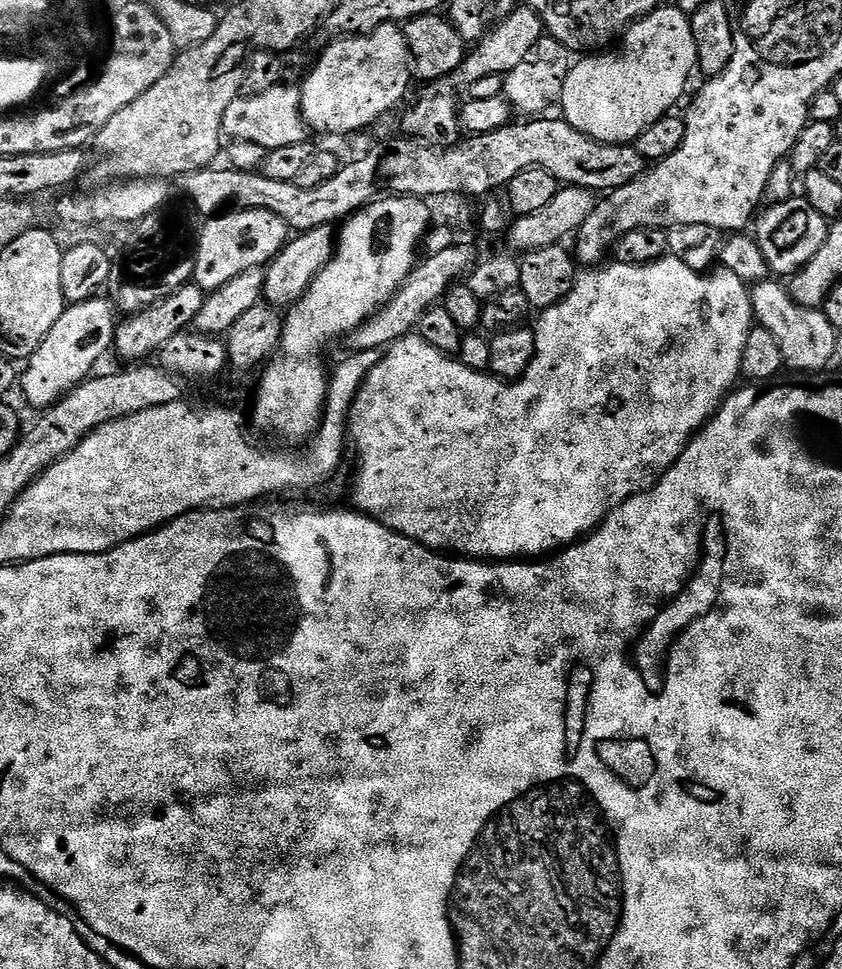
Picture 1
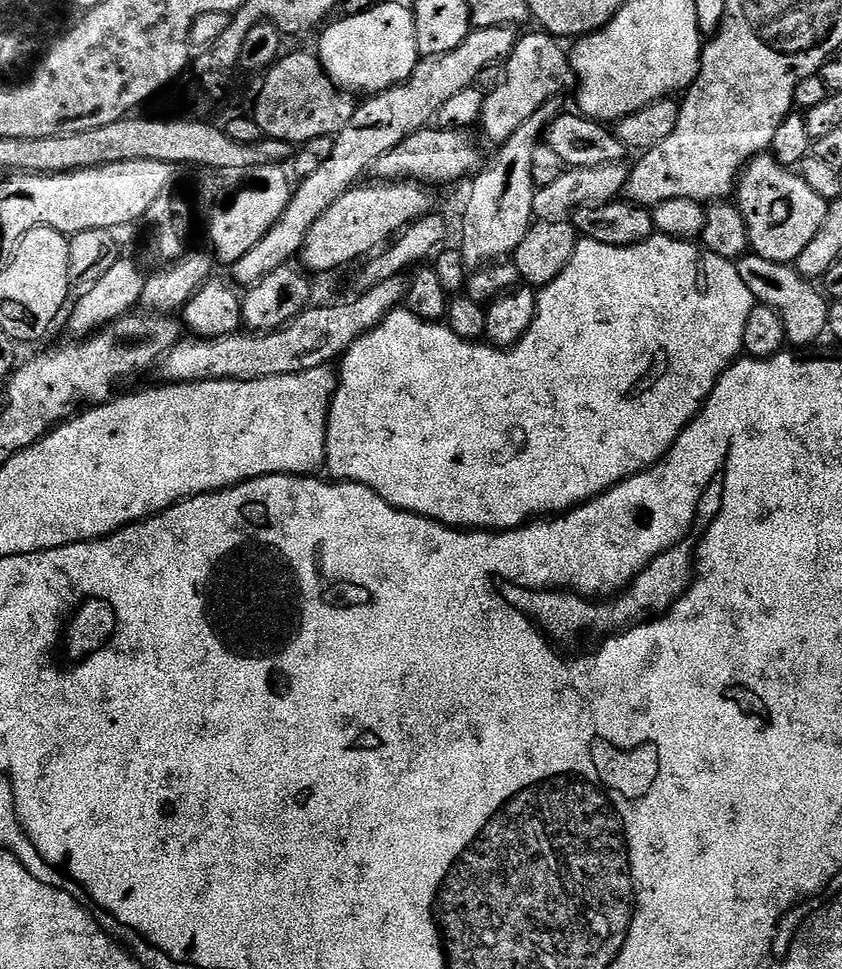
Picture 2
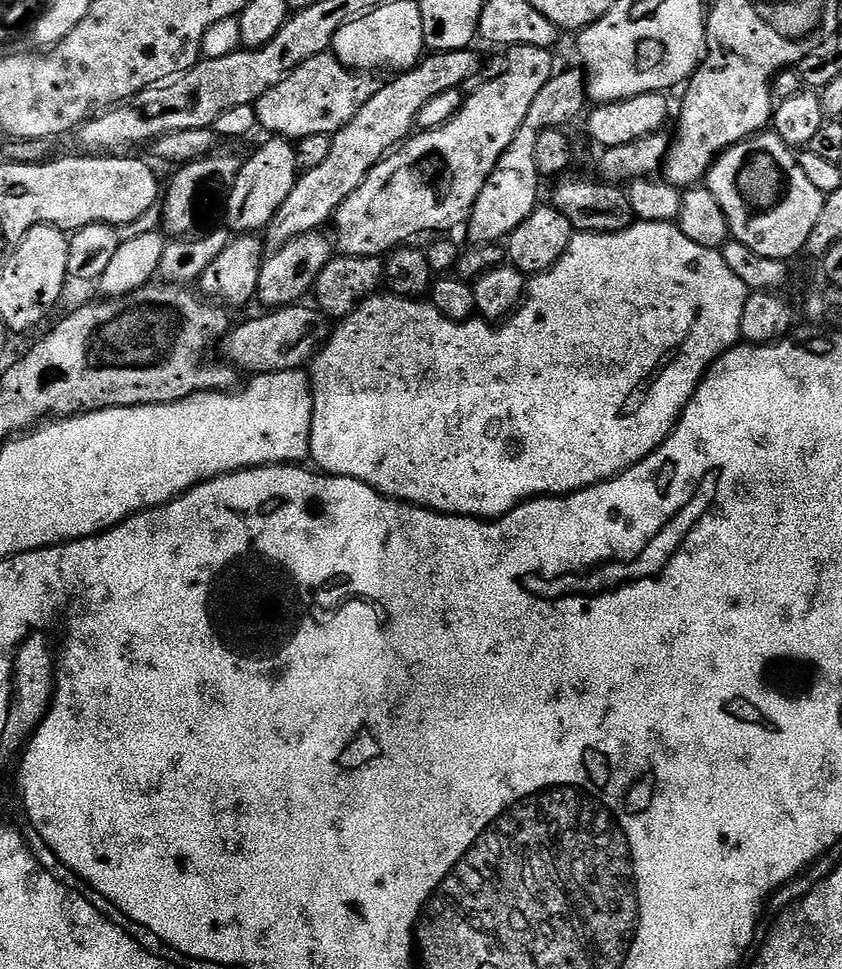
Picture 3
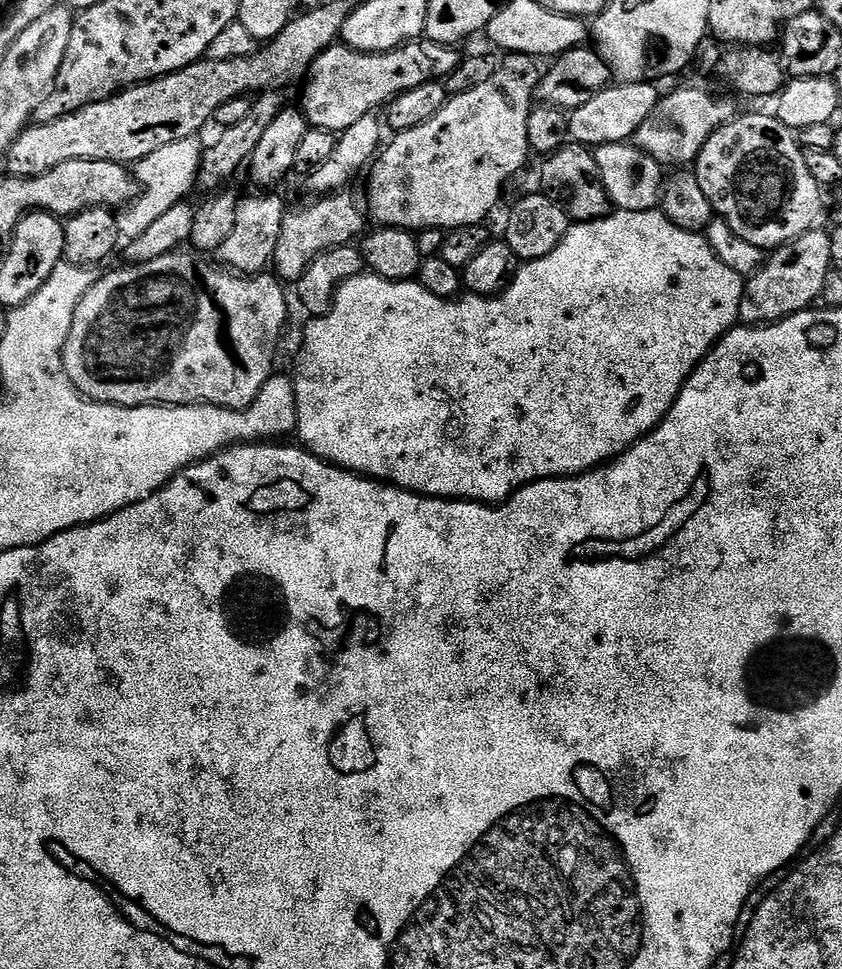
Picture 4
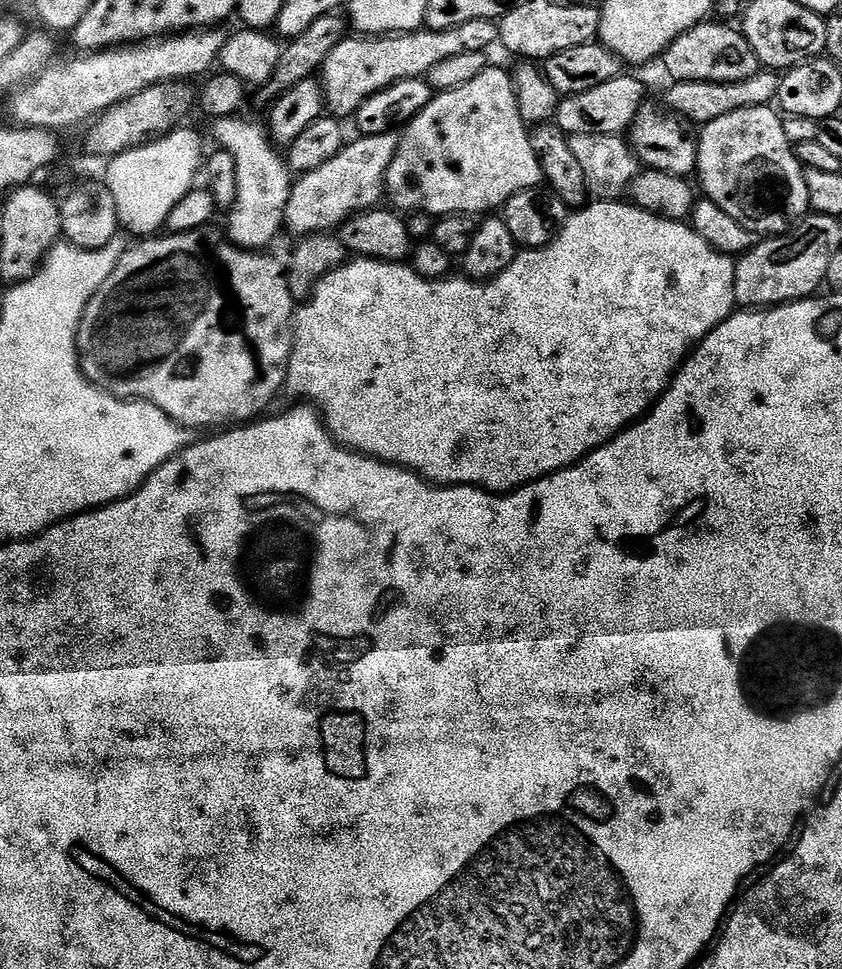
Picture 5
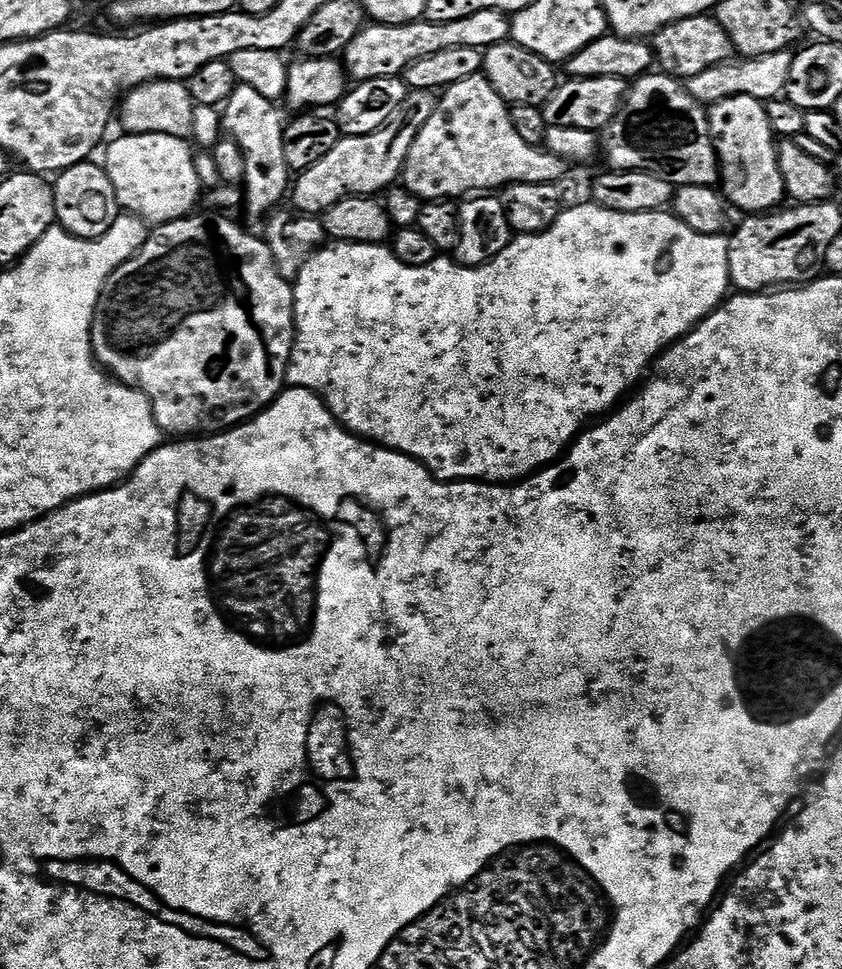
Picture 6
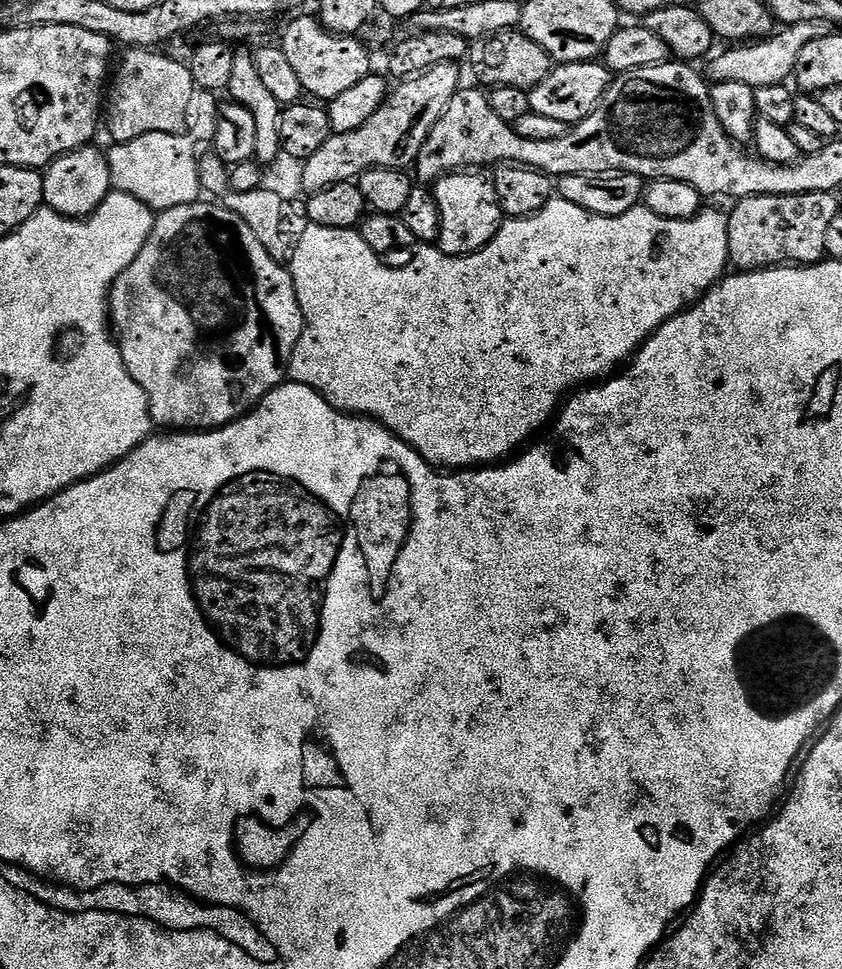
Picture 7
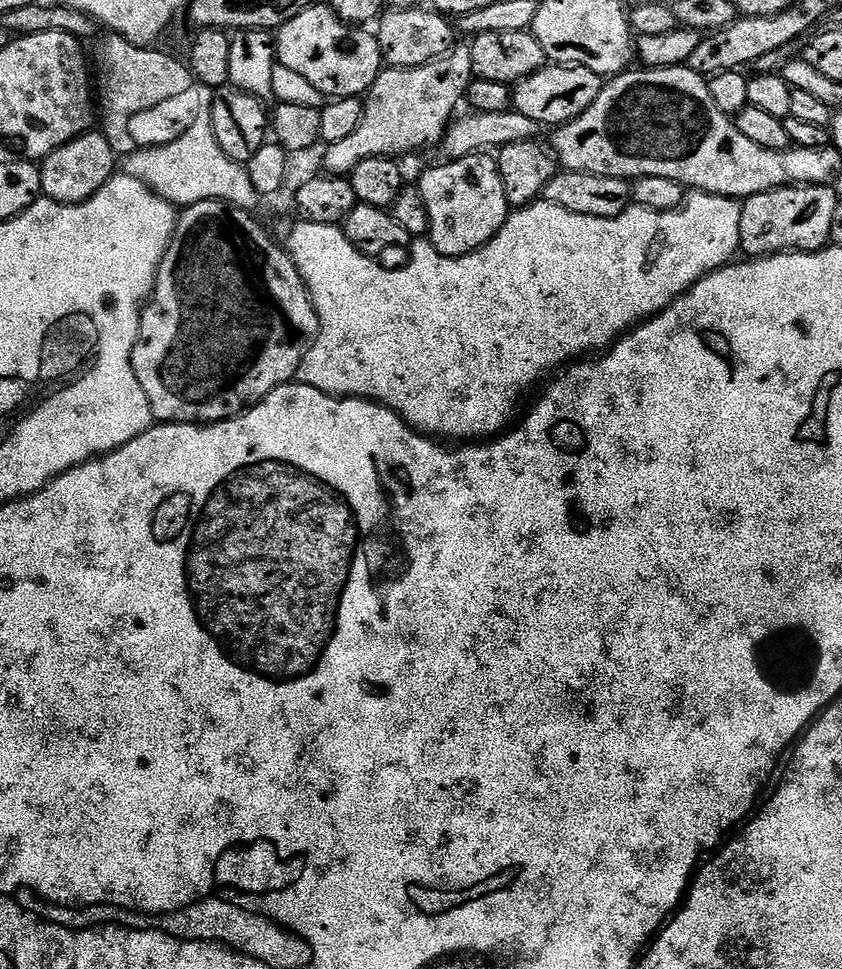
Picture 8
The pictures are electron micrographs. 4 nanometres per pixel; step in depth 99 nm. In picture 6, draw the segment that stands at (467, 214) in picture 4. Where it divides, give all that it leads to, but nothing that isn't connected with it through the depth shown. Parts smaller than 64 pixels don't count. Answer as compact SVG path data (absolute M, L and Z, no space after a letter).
M477 74L443 89L434 114L430 114L430 122L426 122L422 130L418 130L414 146L410 146L410 154L402 173L402 187L421 202L452 202L457 199L455 196L464 198L472 193L488 194L510 184L560 184L564 168L566 161L561 156L526 142L526 138L522 138L518 130L514 130L509 104L501 98L498 90L494 90L494 86L490 86L484 75Z

